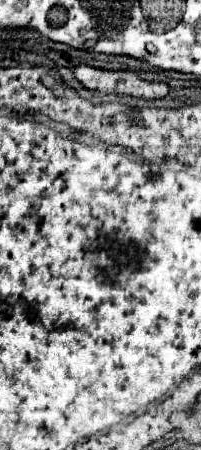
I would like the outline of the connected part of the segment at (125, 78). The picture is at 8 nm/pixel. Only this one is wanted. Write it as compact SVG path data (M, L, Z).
M87 64L75 68L75 78L89 90L131 94L139 98L163 98L169 92L165 82L147 82L139 78L133 70L101 70Z

